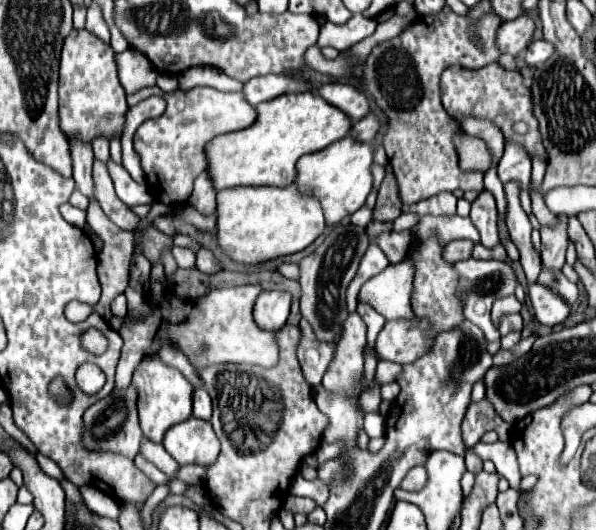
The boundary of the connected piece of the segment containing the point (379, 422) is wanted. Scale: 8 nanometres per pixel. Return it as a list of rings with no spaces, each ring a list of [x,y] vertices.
[[[372,412],[372,414],[364,416],[364,430],[366,430],[368,436],[375,438],[377,434],[381,435],[385,425],[385,418],[380,416],[378,412]]]

